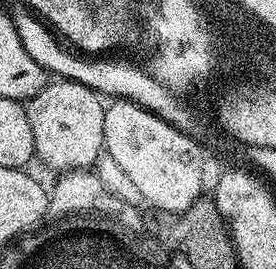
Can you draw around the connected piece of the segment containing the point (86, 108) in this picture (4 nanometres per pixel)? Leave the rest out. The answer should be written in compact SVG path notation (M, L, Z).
M51 80L37 92L37 96L26 99L29 128L33 128L35 158L45 165L52 166L56 172L94 167L97 152L103 148L103 112L105 102L99 94L85 84L66 80Z

